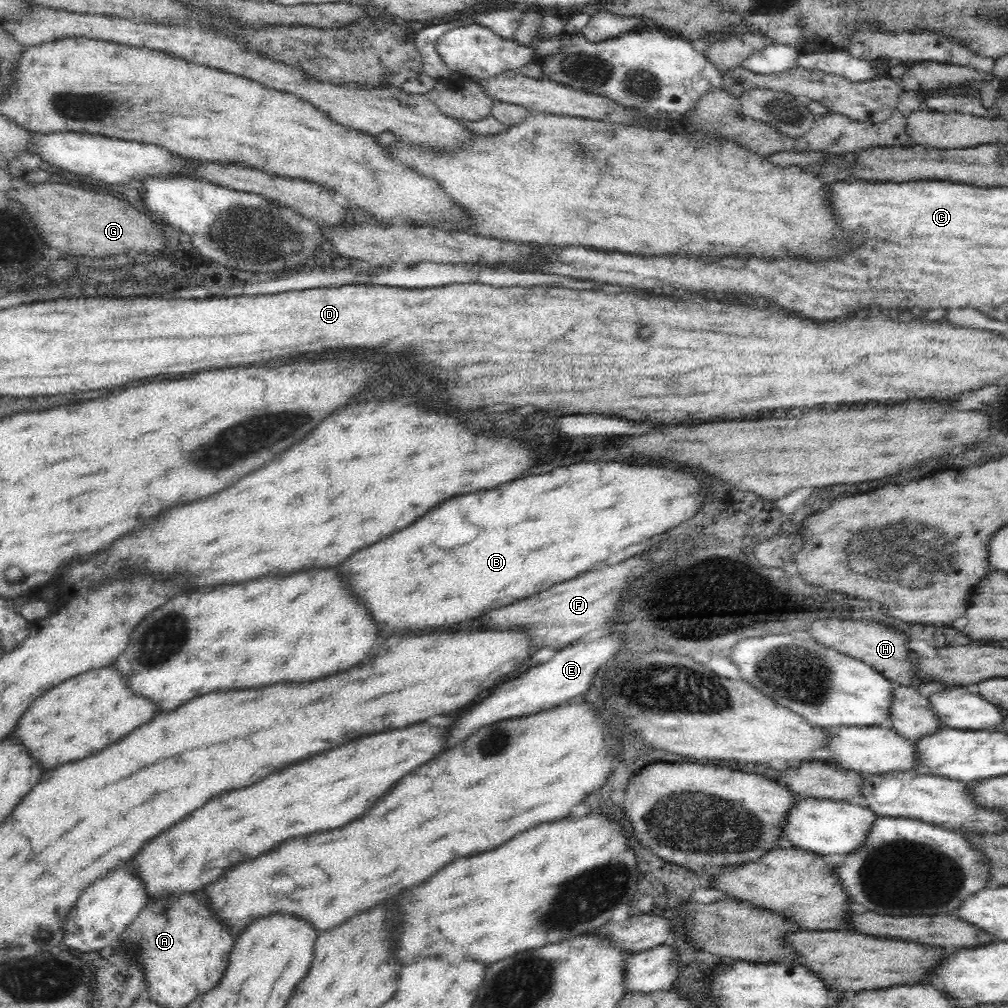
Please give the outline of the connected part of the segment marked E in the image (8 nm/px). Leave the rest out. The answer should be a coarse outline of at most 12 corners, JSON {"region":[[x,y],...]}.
{"region":[[582,640],[500,684],[462,714],[446,750],[478,728],[550,710],[586,692],[622,648]]}

